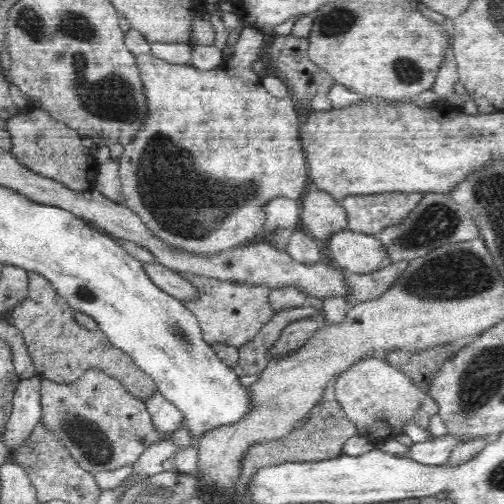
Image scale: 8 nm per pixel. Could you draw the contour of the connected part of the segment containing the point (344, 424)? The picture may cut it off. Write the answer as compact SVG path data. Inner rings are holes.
M329 397L324 404L318 407L304 424L298 426L289 435L281 439L260 441L253 444L241 458L239 480L249 487L251 478L258 469L282 464L285 462L304 462L333 459L341 454L344 443L358 435L358 429L346 417L342 405L334 398Z

